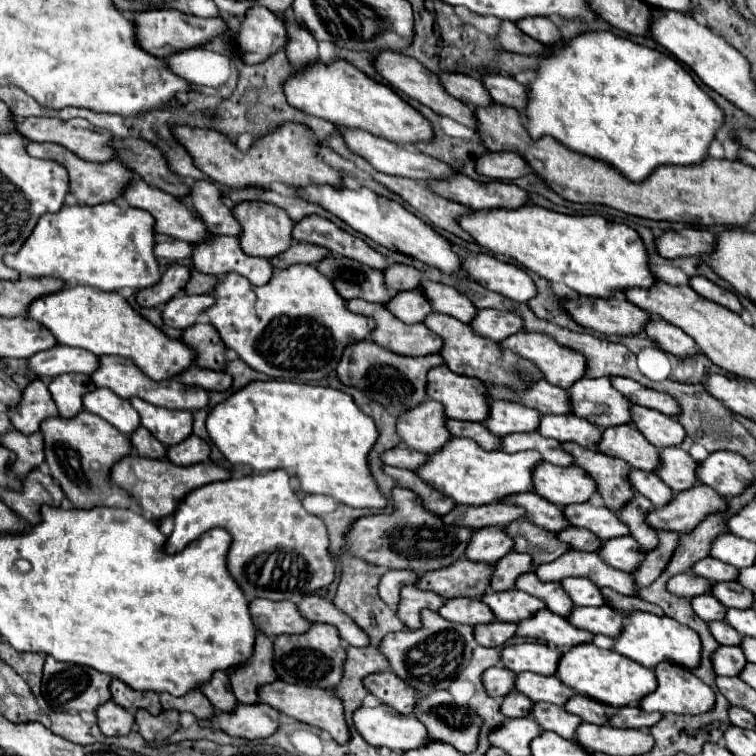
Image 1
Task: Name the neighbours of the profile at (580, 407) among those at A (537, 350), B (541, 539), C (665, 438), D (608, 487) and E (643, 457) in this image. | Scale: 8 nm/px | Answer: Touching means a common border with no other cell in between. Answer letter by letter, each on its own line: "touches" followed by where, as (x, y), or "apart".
A: touches (575, 381)
B: apart
C: touches (630, 413)
D: apart
E: touches (616, 424)

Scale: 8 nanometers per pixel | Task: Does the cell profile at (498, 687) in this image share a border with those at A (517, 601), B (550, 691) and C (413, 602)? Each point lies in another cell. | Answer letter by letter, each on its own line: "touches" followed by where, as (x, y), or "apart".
A: apart
B: touches (513, 681)
C: apart

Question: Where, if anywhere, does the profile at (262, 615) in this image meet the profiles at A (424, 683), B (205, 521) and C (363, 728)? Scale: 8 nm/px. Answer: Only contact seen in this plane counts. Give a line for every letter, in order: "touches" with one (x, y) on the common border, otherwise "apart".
A: apart
B: touches (273, 600)
C: apart

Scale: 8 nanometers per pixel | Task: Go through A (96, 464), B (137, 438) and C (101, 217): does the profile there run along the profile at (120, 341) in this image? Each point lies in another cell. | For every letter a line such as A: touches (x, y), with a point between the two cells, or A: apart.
A: apart
B: apart
C: touches (91, 286)

